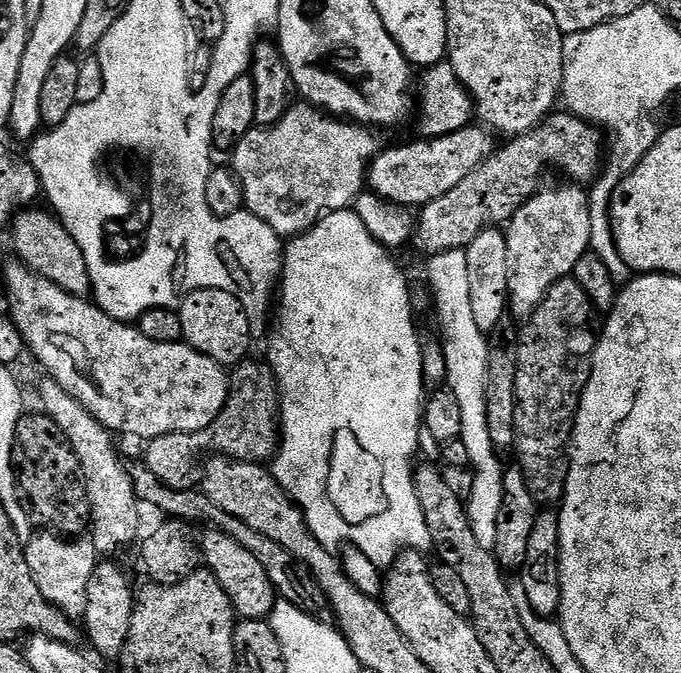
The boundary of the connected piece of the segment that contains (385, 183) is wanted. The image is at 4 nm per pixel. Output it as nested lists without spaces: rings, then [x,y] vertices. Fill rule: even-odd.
[[[469,126],[445,136],[415,139],[397,148],[385,147],[368,167],[366,181],[367,187],[382,199],[411,210],[419,209],[434,202],[434,198],[442,198],[442,194],[454,190],[454,186],[458,186],[470,170],[490,158],[494,151],[493,133],[483,126]]]

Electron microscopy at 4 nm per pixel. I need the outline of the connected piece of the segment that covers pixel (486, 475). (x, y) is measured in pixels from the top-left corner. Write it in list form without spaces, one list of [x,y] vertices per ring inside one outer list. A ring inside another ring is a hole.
[[[463,249],[458,251],[444,251],[435,253],[429,257],[429,264],[426,268],[428,272],[427,287],[432,295],[434,310],[438,316],[438,326],[440,328],[440,345],[443,356],[446,358],[447,378],[445,383],[457,398],[461,407],[462,434],[460,440],[464,441],[466,450],[470,453],[470,464],[475,474],[474,490],[467,503],[468,516],[471,519],[471,528],[474,530],[475,538],[482,546],[491,548],[498,538],[498,510],[502,507],[502,482],[504,481],[504,468],[500,464],[501,457],[498,455],[496,447],[490,442],[490,430],[487,427],[486,417],[486,385],[489,378],[489,352],[486,334],[482,332],[475,317],[471,312],[470,281],[467,273],[466,254]]]

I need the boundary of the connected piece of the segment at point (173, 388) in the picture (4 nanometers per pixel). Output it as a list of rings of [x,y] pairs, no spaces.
[[[11,263],[4,268],[4,284],[8,287],[8,304],[12,307],[10,315],[22,334],[25,349],[48,371],[45,373],[50,379],[58,382],[66,394],[78,398],[109,432],[141,436],[141,441],[147,442],[162,434],[197,432],[218,418],[226,406],[230,387],[225,365],[214,362],[214,358],[206,358],[206,354],[183,342],[152,341],[139,327],[106,314],[91,299],[54,286],[54,282],[31,272],[25,264]]]

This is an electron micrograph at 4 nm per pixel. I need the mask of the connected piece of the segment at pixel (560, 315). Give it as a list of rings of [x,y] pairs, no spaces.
[[[566,276],[552,287],[546,294],[546,298],[534,310],[534,314],[527,317],[525,328],[519,329],[520,345],[518,346],[518,378],[516,379],[516,446],[514,449],[515,463],[522,470],[522,474],[526,478],[526,486],[530,486],[530,494],[534,494],[537,505],[540,506],[556,506],[564,499],[564,491],[566,490],[566,478],[568,477],[568,450],[572,438],[572,427],[576,424],[576,415],[580,409],[580,399],[584,393],[584,387],[588,385],[588,379],[592,373],[592,355],[596,352],[596,341],[598,339],[598,324],[592,321],[594,309],[590,298],[586,298],[586,290],[582,290],[582,286],[578,286],[578,282],[574,277]]]

